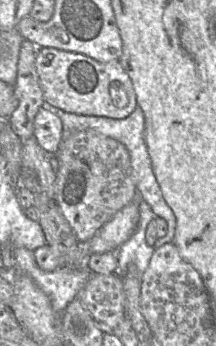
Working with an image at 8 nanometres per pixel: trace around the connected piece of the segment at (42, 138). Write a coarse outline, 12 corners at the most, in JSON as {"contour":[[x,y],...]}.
{"contour":[[41,107],[34,118],[40,147],[56,153],[63,125],[60,118]]}

